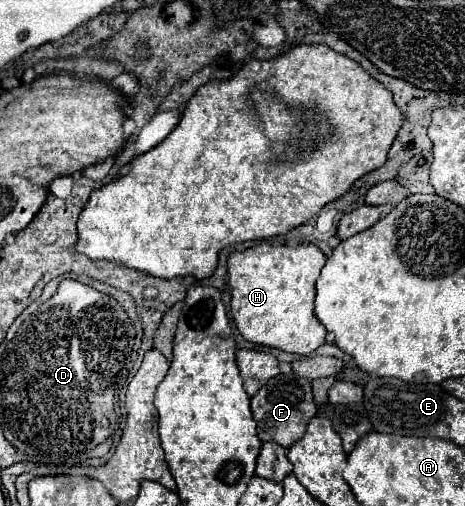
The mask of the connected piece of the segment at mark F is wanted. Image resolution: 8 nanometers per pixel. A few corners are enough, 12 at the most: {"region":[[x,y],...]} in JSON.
{"region":[[281,373],[251,397],[261,441],[291,447],[317,413],[311,381]]}

